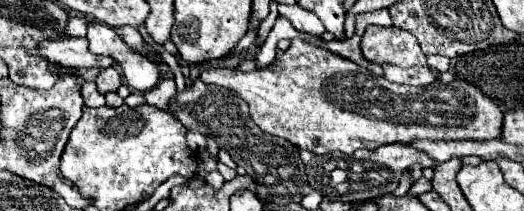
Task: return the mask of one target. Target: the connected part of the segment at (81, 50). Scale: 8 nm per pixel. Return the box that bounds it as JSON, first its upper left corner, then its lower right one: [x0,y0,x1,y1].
[30,37,112,69]

